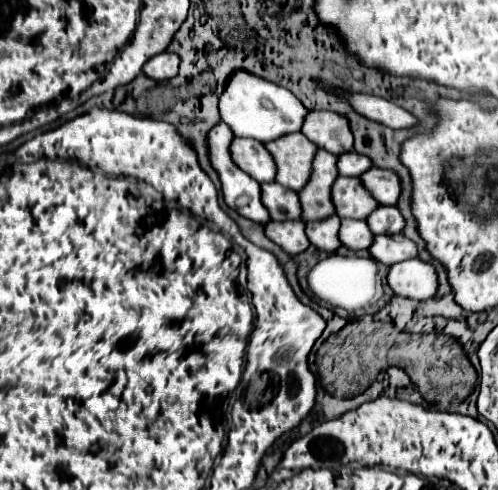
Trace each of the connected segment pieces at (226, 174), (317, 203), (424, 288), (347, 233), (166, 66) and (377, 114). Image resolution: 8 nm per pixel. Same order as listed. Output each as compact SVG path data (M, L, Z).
M218 123L218 125L210 131L210 139L208 139L208 143L210 143L210 161L212 161L214 169L216 169L218 175L220 175L224 201L226 201L226 205L228 205L230 209L238 211L242 217L248 217L248 219L252 219L252 221L256 221L256 223L266 225L266 223L270 221L270 217L268 217L268 211L264 209L264 205L262 205L262 201L260 201L260 183L254 181L252 177L248 177L248 175L232 161L232 155L228 153L228 145L232 143L232 139L234 139L234 133L232 133L232 129L228 129L228 125L224 125L224 123Z
M318 149L312 169L314 171L308 185L298 193L304 221L320 221L324 217L336 215L336 209L332 205L332 185L338 177L336 155Z
M408 259L390 267L388 283L400 297L414 301L432 299L438 289L436 269L422 259Z
M342 219L342 225L340 225L340 241L348 249L352 249L352 251L370 249L372 237L374 237L374 233L368 229L368 225L364 221Z
M158 53L156 57L152 57L150 61L146 61L142 73L148 75L154 81L164 81L164 79L172 79L176 77L180 67L180 57L176 53Z
M348 95L346 97L350 101L350 105L362 113L364 117L382 123L390 129L414 129L418 125L416 117L412 113L408 113L406 109L382 99L382 97L374 97L374 95Z

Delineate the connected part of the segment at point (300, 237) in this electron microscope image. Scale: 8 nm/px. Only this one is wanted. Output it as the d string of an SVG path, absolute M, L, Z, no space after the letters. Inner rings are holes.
M270 221L266 225L266 235L290 255L304 253L310 247L304 233L304 221Z

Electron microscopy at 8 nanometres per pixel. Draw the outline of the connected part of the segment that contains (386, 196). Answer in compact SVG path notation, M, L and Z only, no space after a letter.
M372 167L360 179L362 179L364 187L374 195L374 199L380 201L380 205L398 205L398 199L402 193L398 173L394 173L390 169Z

